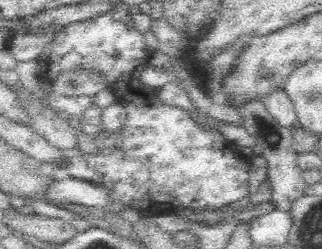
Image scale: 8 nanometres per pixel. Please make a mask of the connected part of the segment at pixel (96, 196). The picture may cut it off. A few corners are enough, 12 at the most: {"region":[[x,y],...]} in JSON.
{"region":[[72,177],[54,180],[44,200],[62,208],[106,209],[106,189]]}

